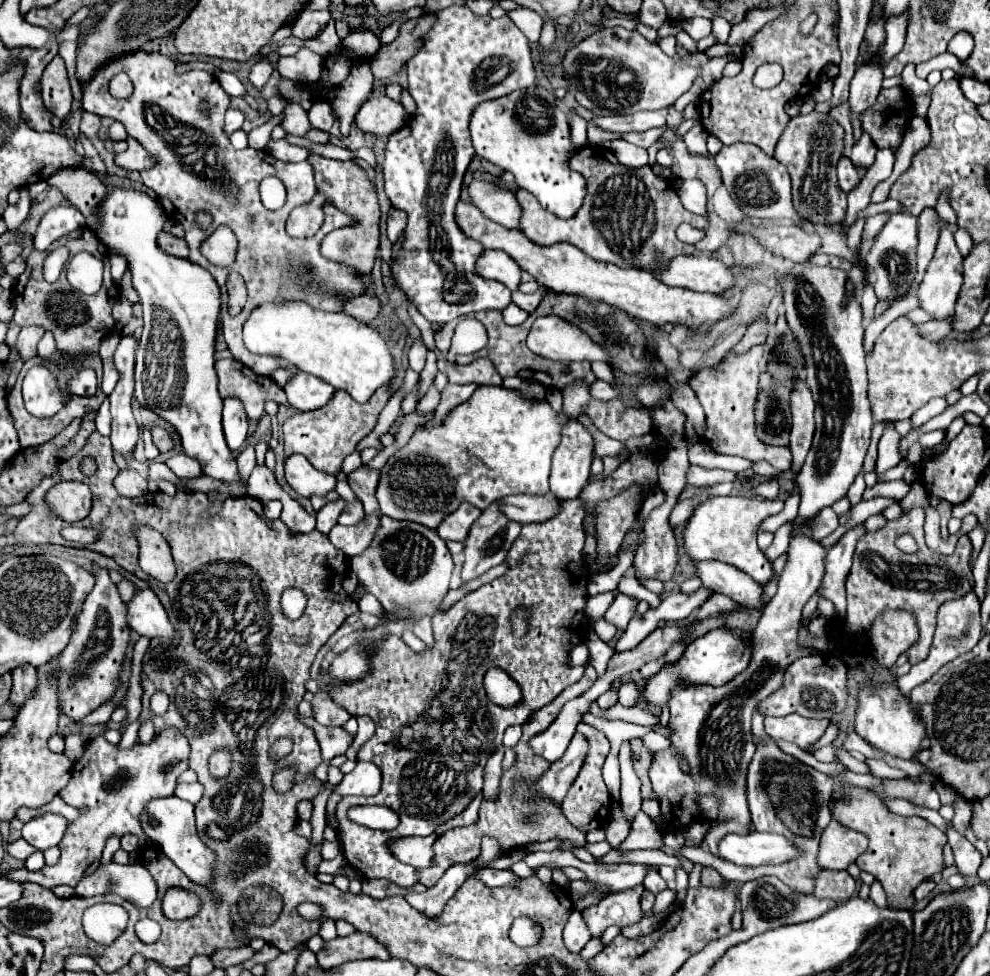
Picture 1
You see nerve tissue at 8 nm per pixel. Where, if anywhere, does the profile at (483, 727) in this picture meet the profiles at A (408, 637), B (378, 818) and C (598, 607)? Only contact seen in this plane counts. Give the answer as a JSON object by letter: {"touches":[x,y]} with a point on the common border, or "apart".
{"A":{"touches":[412,649]},"B":{"touches":[371,827]},"C":{"touches":[584,609]}}

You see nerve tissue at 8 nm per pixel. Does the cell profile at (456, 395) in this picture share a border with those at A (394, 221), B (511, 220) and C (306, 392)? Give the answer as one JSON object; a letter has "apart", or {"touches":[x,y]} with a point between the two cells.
{"A":"apart","B":"apart","C":"apart"}

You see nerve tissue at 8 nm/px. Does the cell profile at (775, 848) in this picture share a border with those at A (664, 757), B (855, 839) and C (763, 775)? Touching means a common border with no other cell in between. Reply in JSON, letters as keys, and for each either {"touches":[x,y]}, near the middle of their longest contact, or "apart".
{"A":{"touches":[726,834]},"B":"apart","C":{"touches":[786,839]}}

